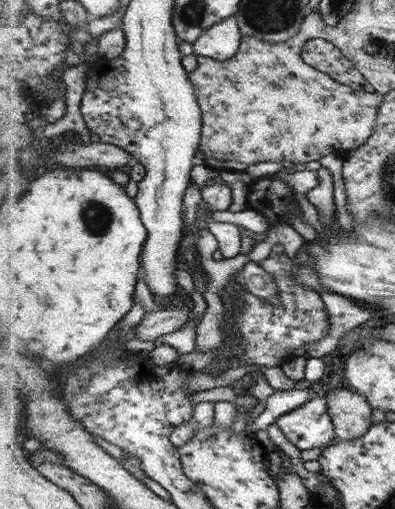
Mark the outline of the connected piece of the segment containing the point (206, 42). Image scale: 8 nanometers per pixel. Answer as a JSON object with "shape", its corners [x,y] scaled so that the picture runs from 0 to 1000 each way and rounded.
{"shape":[[[587,31],[519,63],[489,86],[491,104],[501,112],[539,112],[557,120],[587,116],[610,102],[618,71],[608,49],[603,49],[603,37]]]}

